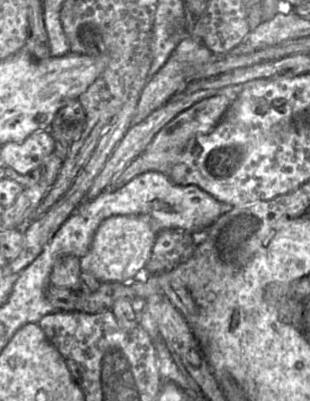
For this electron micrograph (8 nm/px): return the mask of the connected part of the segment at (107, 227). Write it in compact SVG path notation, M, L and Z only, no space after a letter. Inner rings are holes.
M115 215L104 220L96 230L80 267L100 283L129 283L142 276L151 257L158 233L147 216Z

